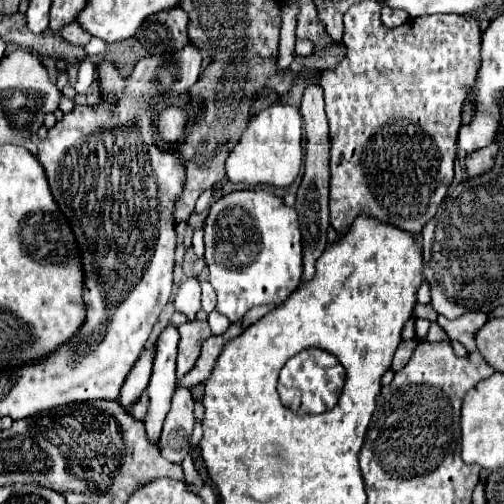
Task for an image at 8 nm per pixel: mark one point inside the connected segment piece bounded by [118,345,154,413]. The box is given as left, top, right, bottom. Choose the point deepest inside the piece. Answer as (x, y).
(136, 383)

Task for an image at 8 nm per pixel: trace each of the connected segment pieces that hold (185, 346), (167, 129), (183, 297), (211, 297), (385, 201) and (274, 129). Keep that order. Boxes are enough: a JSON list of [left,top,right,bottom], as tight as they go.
[[176,321,212,377],[158,107,186,145],[174,277,200,319],[202,281,216,313],[322,1,480,237],[226,105,302,189]]

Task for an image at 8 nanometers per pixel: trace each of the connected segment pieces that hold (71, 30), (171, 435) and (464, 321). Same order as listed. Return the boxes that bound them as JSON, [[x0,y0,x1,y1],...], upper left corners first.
[[62,21,90,47],[158,387,194,465],[436,311,486,353]]

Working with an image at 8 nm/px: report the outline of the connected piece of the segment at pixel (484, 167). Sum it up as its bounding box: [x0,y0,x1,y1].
[466,143,498,177]

